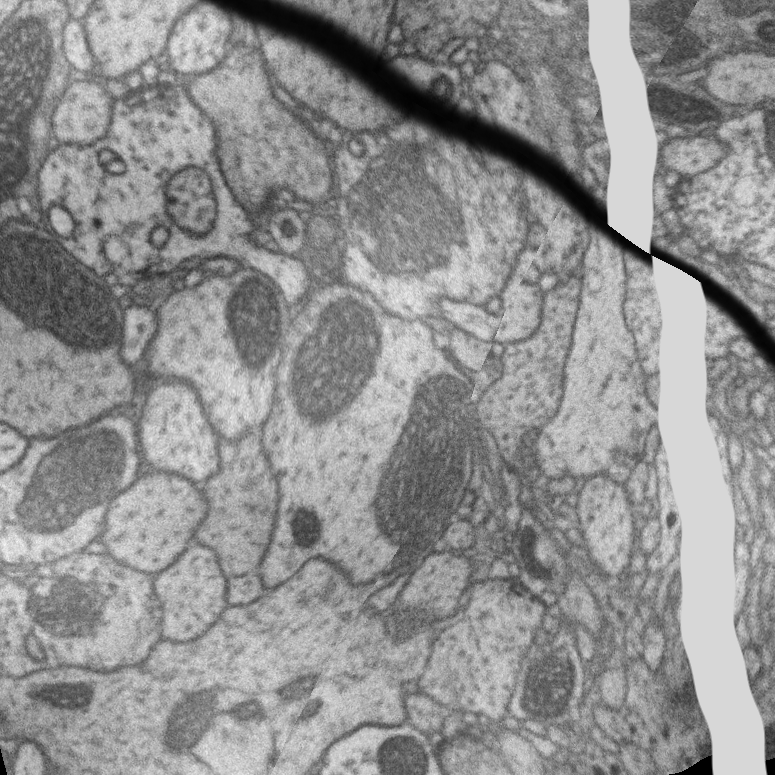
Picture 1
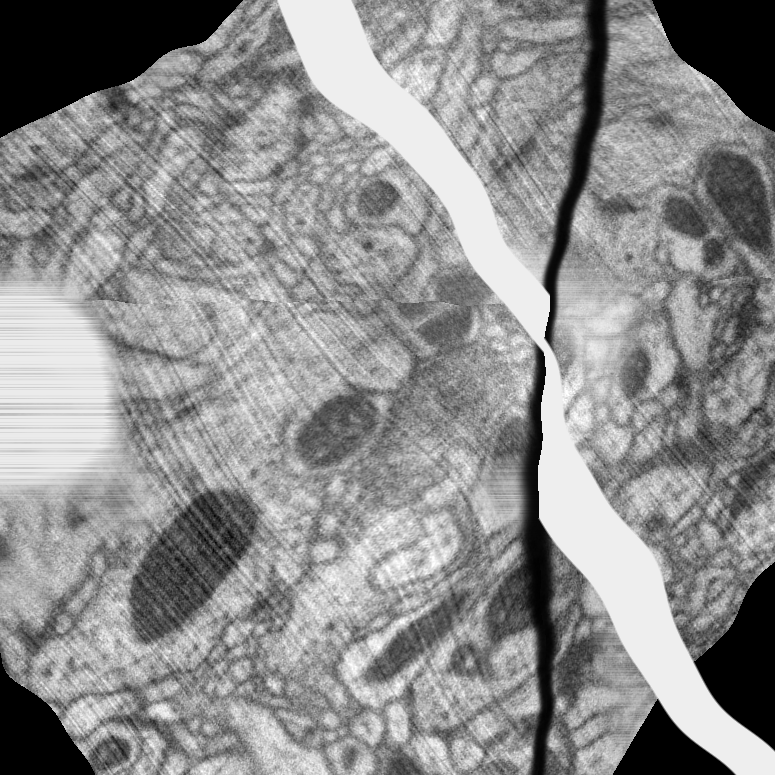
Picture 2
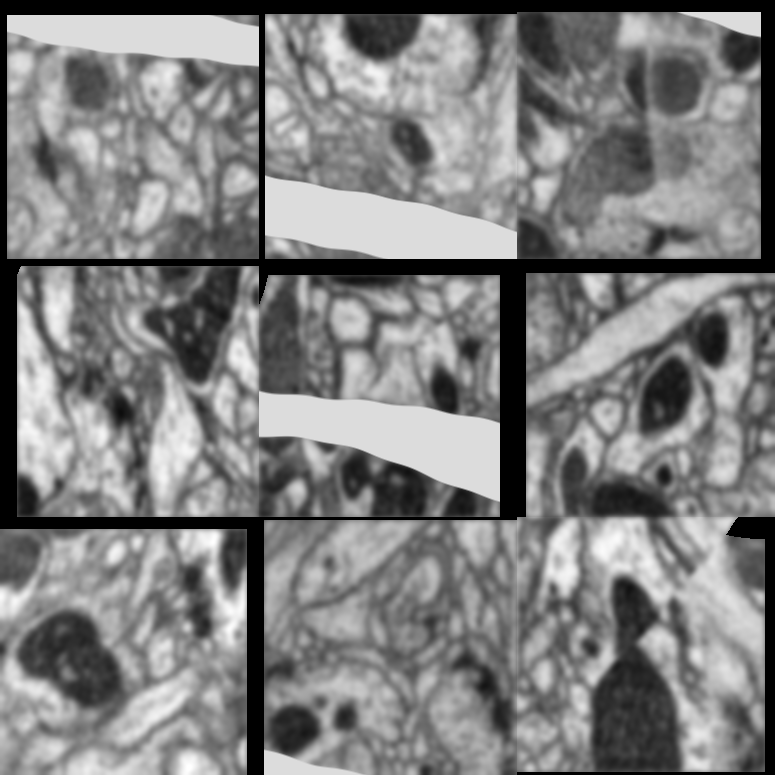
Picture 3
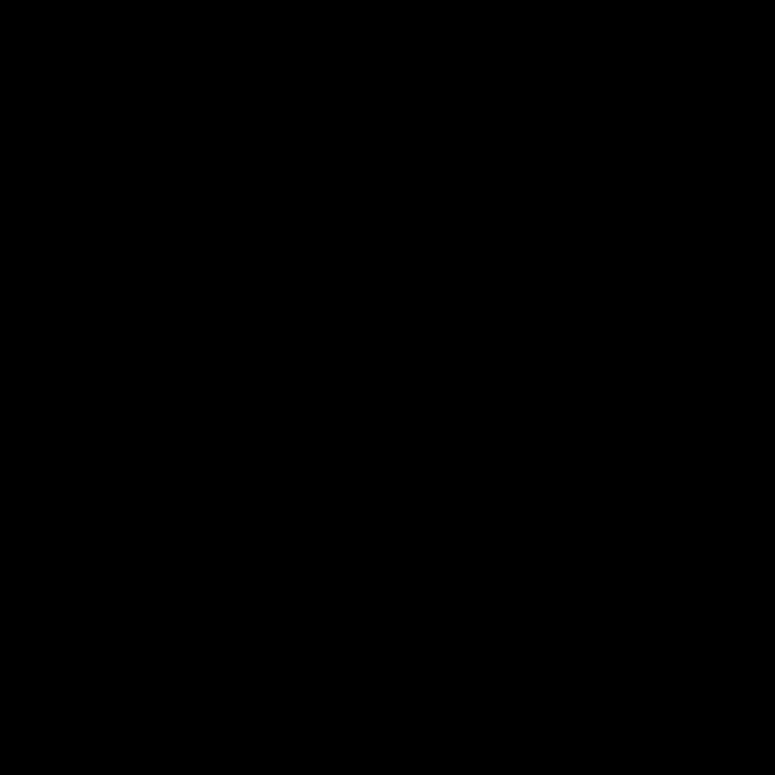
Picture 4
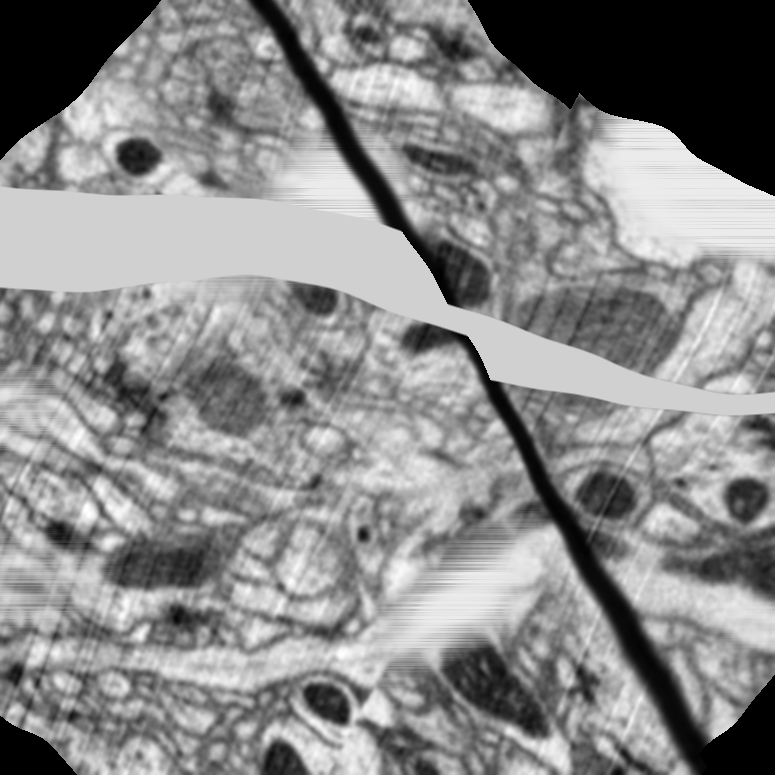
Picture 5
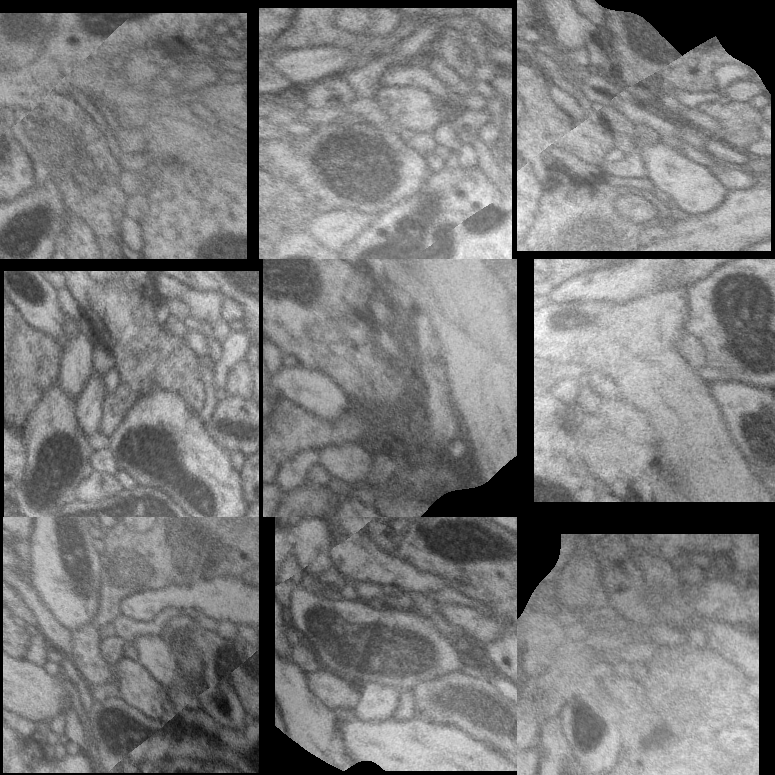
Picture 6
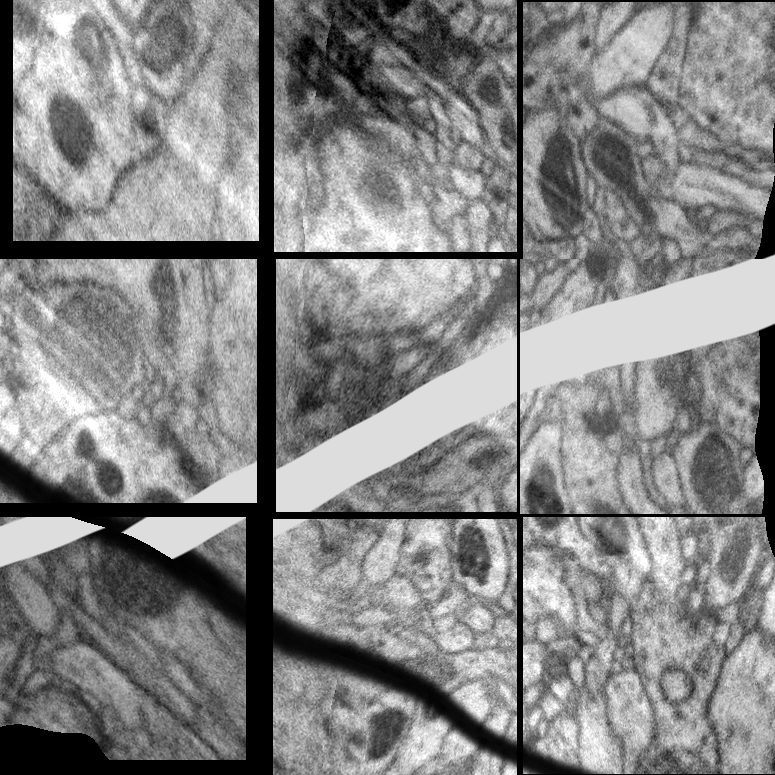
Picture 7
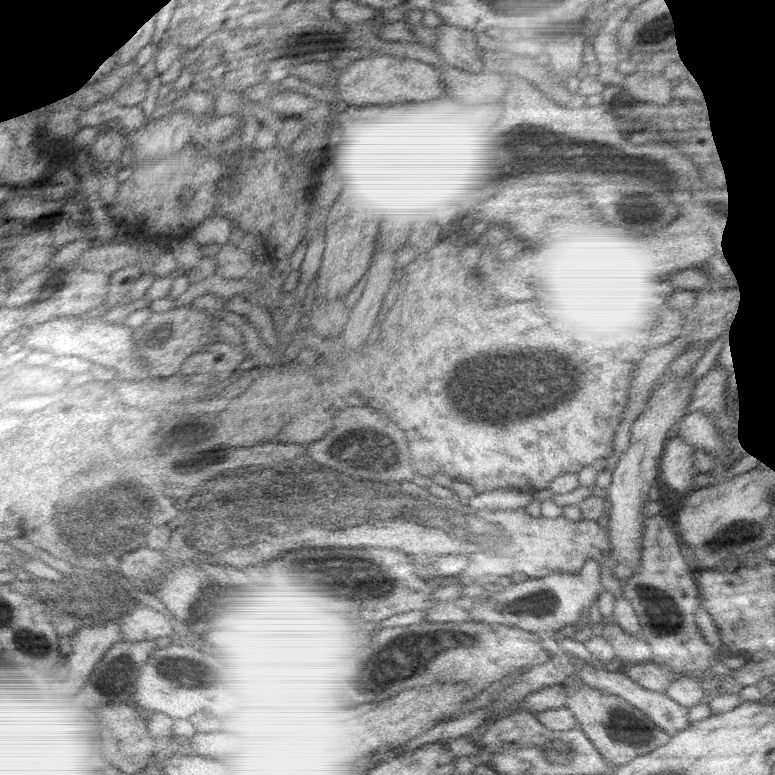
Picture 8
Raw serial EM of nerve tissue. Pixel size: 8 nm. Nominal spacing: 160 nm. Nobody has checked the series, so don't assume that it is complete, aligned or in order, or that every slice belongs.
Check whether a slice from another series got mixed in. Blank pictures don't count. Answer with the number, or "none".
1

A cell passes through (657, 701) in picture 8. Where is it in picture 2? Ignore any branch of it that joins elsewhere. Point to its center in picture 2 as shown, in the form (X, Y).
(397, 717)

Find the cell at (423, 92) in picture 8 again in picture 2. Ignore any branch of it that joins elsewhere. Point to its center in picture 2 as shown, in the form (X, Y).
(94, 259)

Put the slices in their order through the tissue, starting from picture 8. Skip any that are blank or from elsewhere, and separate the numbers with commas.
8, 2, 3, 6, 7, 5

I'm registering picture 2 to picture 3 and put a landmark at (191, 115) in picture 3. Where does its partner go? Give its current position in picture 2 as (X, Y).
(405, 42)

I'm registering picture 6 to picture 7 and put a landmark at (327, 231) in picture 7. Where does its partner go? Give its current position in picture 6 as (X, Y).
(235, 217)

